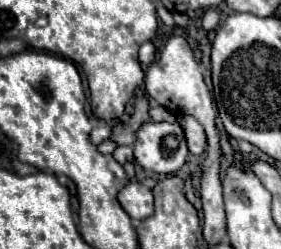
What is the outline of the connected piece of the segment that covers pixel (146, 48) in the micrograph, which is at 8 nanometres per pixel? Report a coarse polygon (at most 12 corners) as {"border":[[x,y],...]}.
{"border":[[143,43],[139,61],[147,67],[155,59],[153,43]]}

